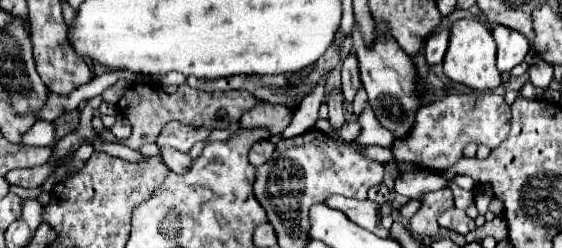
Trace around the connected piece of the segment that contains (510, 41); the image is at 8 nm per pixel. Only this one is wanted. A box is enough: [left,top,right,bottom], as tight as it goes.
[493,26,529,72]

